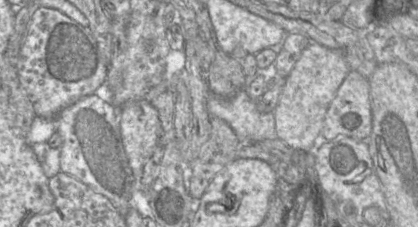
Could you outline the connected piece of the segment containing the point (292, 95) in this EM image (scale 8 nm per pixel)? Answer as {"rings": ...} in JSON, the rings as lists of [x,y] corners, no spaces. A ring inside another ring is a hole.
{"rings":[[[310,42],[286,77],[278,104],[273,110],[277,138],[297,151],[313,151],[320,142],[327,109],[349,71],[341,50]]]}

